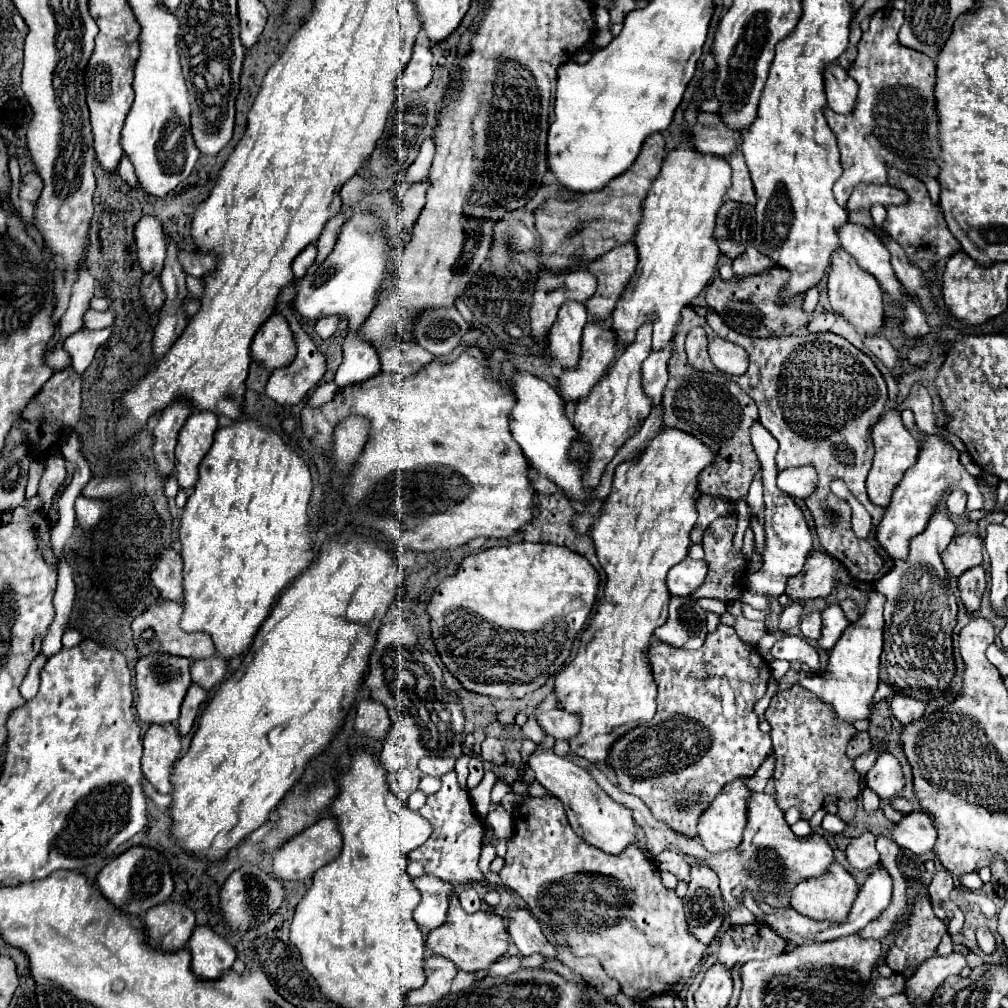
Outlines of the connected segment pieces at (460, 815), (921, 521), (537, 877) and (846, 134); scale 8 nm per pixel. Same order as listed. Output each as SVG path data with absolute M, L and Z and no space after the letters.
M448 772L442 776L442 788L436 794L430 794L426 804L418 812L434 826L434 832L430 834L426 844L410 852L410 860L420 862L426 872L432 872L452 886L466 886L468 882L482 880L484 876L478 868L478 858L482 850L484 824L472 810L468 790L458 786L456 772Z
M924 436L924 444L918 456L918 462L914 468L910 468L902 482L896 486L894 494L892 494L892 502L888 504L880 524L876 526L876 540L880 542L880 546L892 556L892 558L900 558L906 560L908 556L908 546L910 540L918 534L924 532L932 512L936 510L940 498L952 490L952 488L962 488L968 492L968 510L966 512L974 512L982 508L984 496L980 494L981 478L974 478L966 472L966 468L960 464L960 454L942 438L938 436Z
M554 796L526 798L516 804L514 836L508 840L504 868L498 876L504 886L514 890L526 902L540 924L546 924L552 934L560 934L576 956L596 956L604 972L618 980L620 992L634 1000L646 1000L670 992L680 978L688 980L708 948L688 936L682 900L676 892L662 886L656 866L642 850L638 850L638 846L626 848L618 856L608 856L598 848L584 844L584 840L572 832L564 806Z
M882 8L876 10L870 18L868 32L862 34L862 40L858 42L858 56L854 64L848 68L848 74L858 84L858 98L854 104L854 110L850 114L836 114L828 108L824 108L824 116L828 126L838 138L840 148L840 164L842 164L842 176L834 184L834 196L840 206L846 206L848 196L852 194L852 188L860 182L864 184L888 184L888 168L894 166L902 172L920 176L928 174L936 178L936 156L940 154L940 144L936 142L936 106L934 106L934 60L928 56L904 48L898 42L898 30L904 22L904 14L894 8Z

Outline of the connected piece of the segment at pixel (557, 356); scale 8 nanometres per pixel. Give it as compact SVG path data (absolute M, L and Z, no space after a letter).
M568 300L560 306L558 318L552 324L546 354L562 368L574 368L580 356L580 336L588 322L588 312L582 302Z

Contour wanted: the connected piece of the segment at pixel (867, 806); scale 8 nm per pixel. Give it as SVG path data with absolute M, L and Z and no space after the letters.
M864 788L862 790L862 806L868 814L874 814L880 808L880 798L870 788Z

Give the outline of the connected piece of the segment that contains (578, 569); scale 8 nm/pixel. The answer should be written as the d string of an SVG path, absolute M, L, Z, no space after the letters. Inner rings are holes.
M518 542L470 554L460 562L454 576L444 578L436 586L426 608L440 660L474 694L524 698L564 668L576 634L594 606L598 584L600 576L584 556L556 544Z

